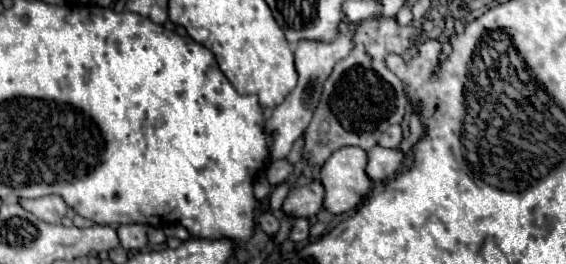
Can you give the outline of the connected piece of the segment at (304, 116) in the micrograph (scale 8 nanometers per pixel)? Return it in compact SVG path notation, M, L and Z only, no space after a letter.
M340 22L338 38L334 38L334 42L298 42L296 44L294 58L296 58L296 70L298 70L298 84L292 90L292 94L288 94L284 102L274 108L266 124L266 130L272 132L274 136L274 142L270 148L270 156L274 160L288 156L288 152L292 150L292 144L304 134L306 126L310 124L310 118L314 116L314 110L318 106L318 98L322 96L322 84L330 76L330 70L334 70L334 66L342 58L346 58L346 54L350 54L350 46L354 46L354 26L356 24L352 22Z

